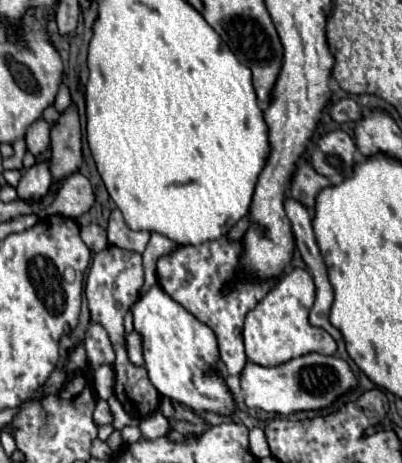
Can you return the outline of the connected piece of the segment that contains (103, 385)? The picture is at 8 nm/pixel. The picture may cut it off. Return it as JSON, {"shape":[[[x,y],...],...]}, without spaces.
{"shape":[[[101,365],[101,369],[95,369],[89,375],[89,379],[91,379],[91,387],[93,387],[93,391],[95,391],[95,395],[99,399],[107,401],[113,395],[113,381],[115,381],[115,377],[113,377],[111,365]]]}

